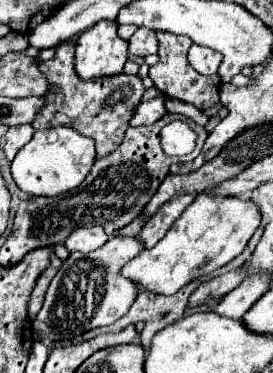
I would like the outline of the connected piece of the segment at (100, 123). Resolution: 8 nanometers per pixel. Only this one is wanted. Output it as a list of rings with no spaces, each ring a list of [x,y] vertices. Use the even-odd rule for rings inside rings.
[[[63,42],[61,46],[57,46],[57,56],[53,60],[39,64],[41,72],[47,76],[51,84],[51,96],[47,96],[43,112],[35,116],[33,128],[47,130],[55,126],[69,126],[79,134],[93,138],[97,146],[97,156],[103,158],[105,154],[113,152],[123,140],[123,134],[129,128],[129,118],[139,106],[145,88],[139,76],[127,76],[127,74],[113,76],[113,80],[107,78],[107,80],[95,80],[95,84],[83,84],[83,80],[75,76],[73,60],[75,60],[75,46]],[[111,98],[115,98],[115,102]]]

